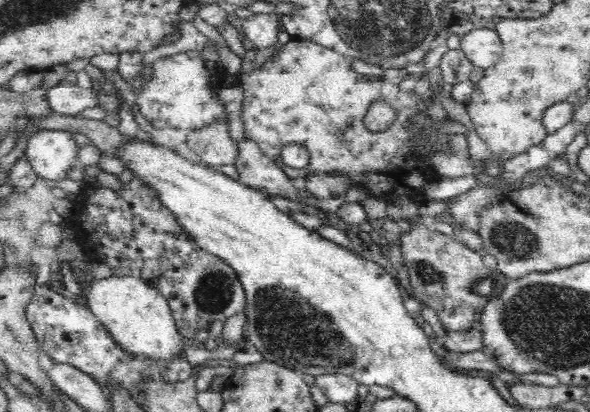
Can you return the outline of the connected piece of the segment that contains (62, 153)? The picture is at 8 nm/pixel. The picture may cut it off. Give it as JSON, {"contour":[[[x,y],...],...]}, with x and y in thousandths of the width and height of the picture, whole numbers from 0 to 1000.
{"contour":[[[64,316],[54,323],[46,340],[47,354],[42,369],[64,430],[95,439],[117,432],[120,413],[132,398],[132,369],[136,369],[124,325],[125,320],[117,316]]]}

